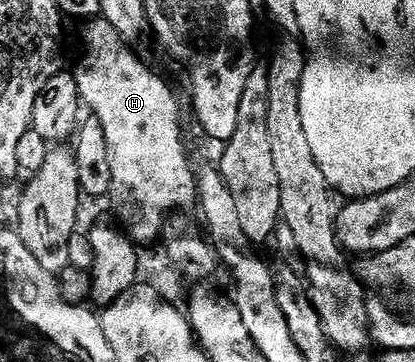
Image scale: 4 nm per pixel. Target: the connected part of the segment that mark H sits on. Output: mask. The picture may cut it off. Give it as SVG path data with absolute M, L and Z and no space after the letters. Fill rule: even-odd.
M99 16L85 24L82 62L74 75L81 101L96 108L95 119L106 130L115 219L137 245L157 243L172 211L193 207L198 200L197 173L194 168L192 172L180 133L180 104L171 86L128 49L129 43L110 22Z

